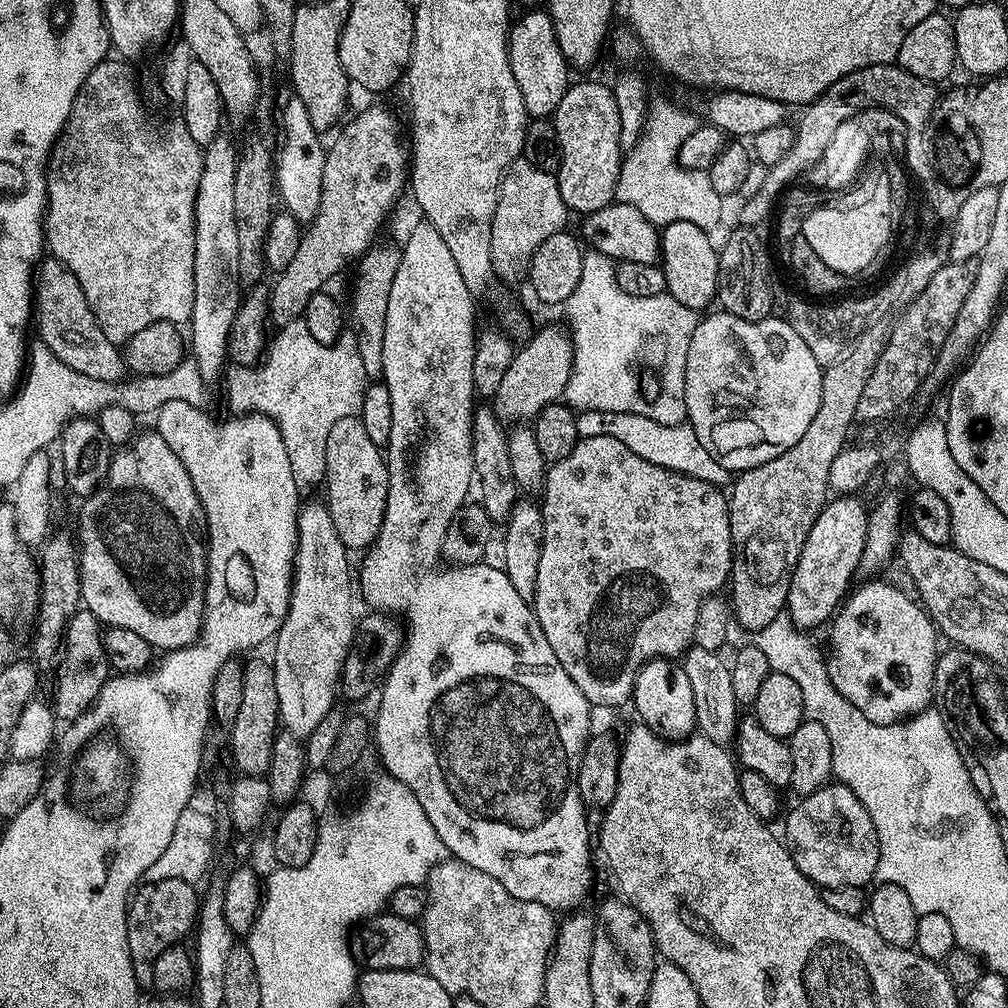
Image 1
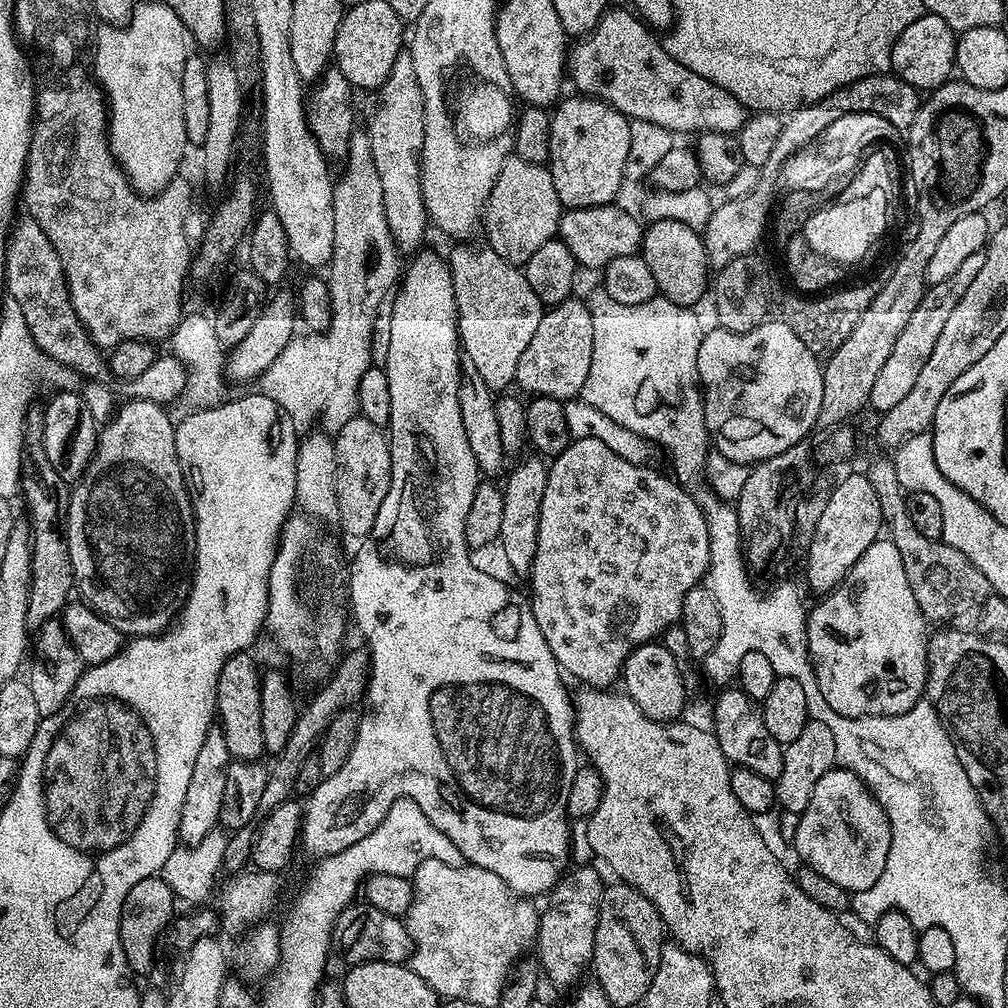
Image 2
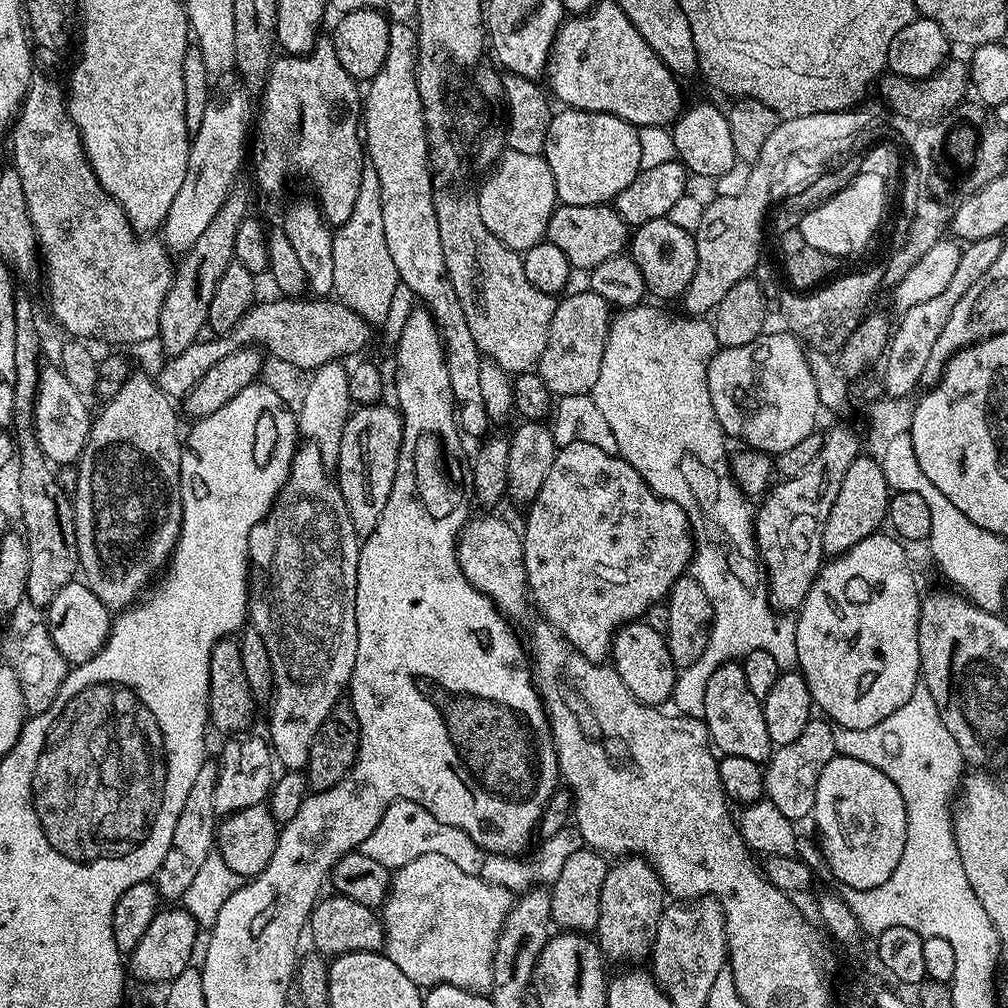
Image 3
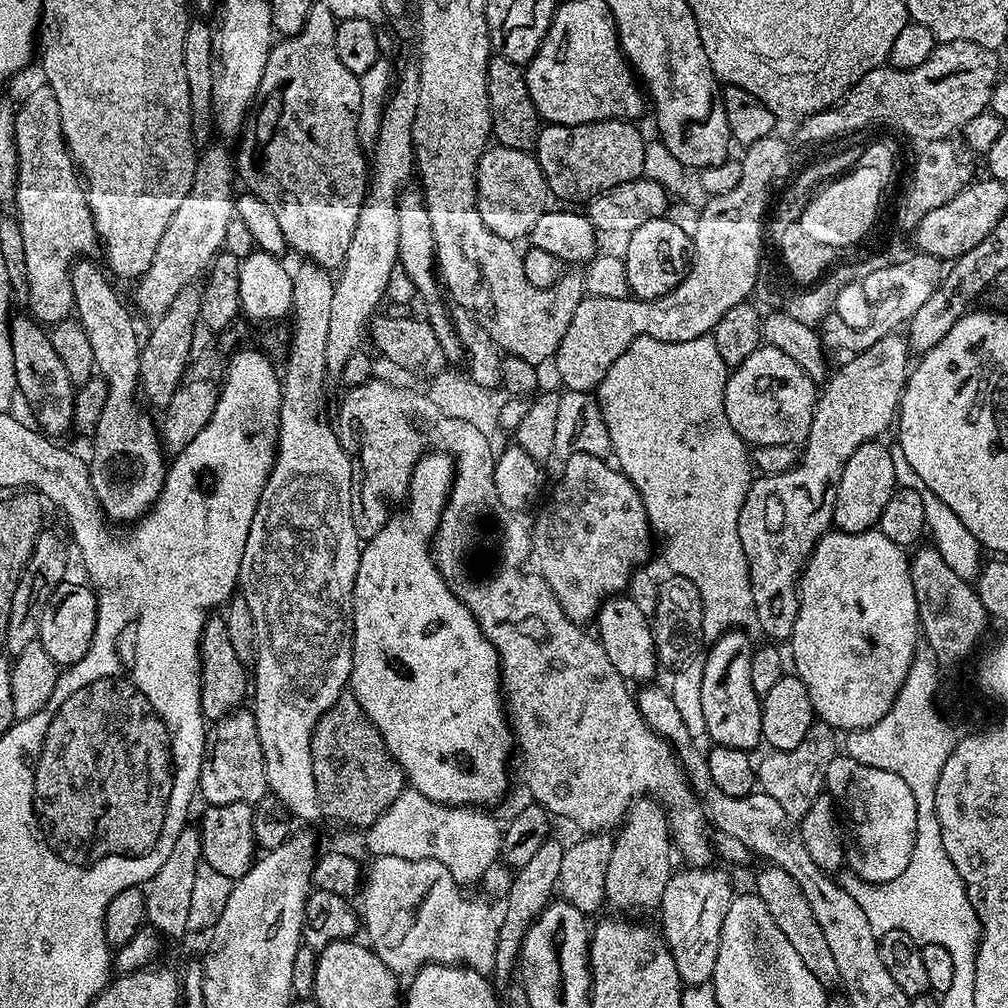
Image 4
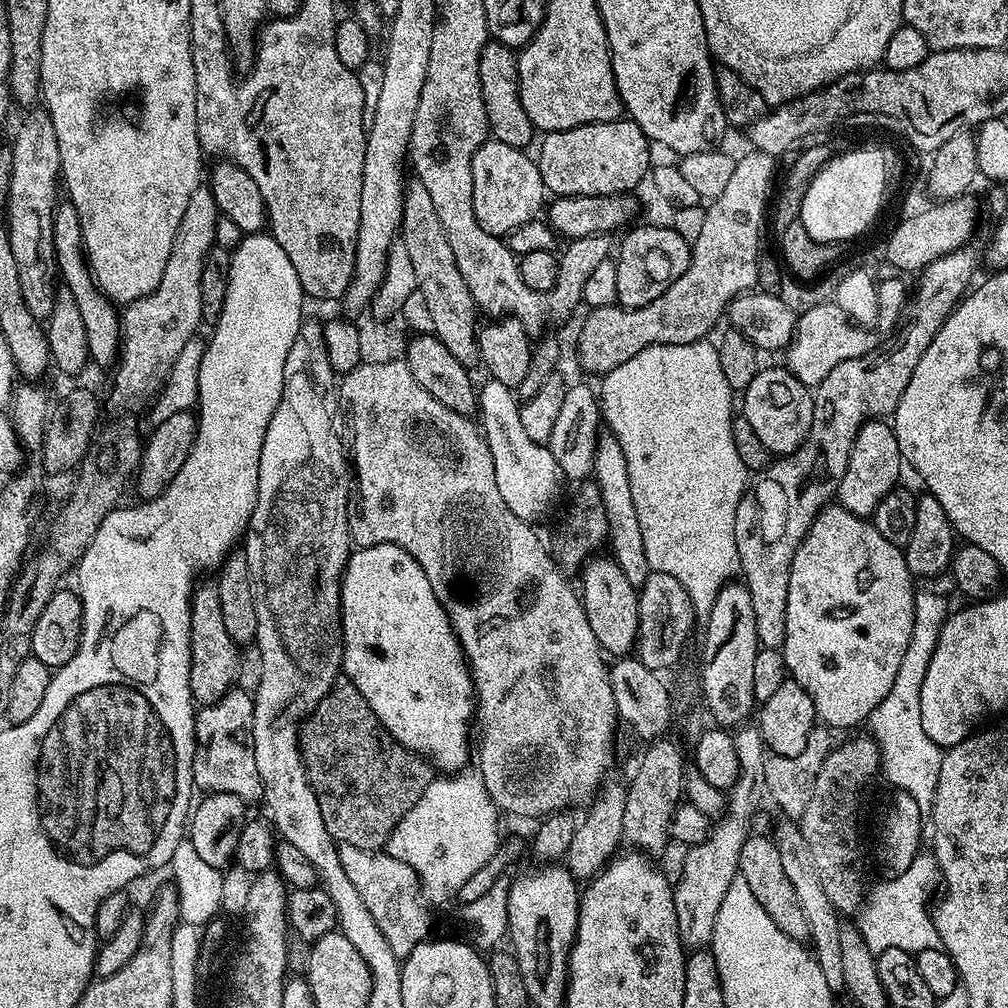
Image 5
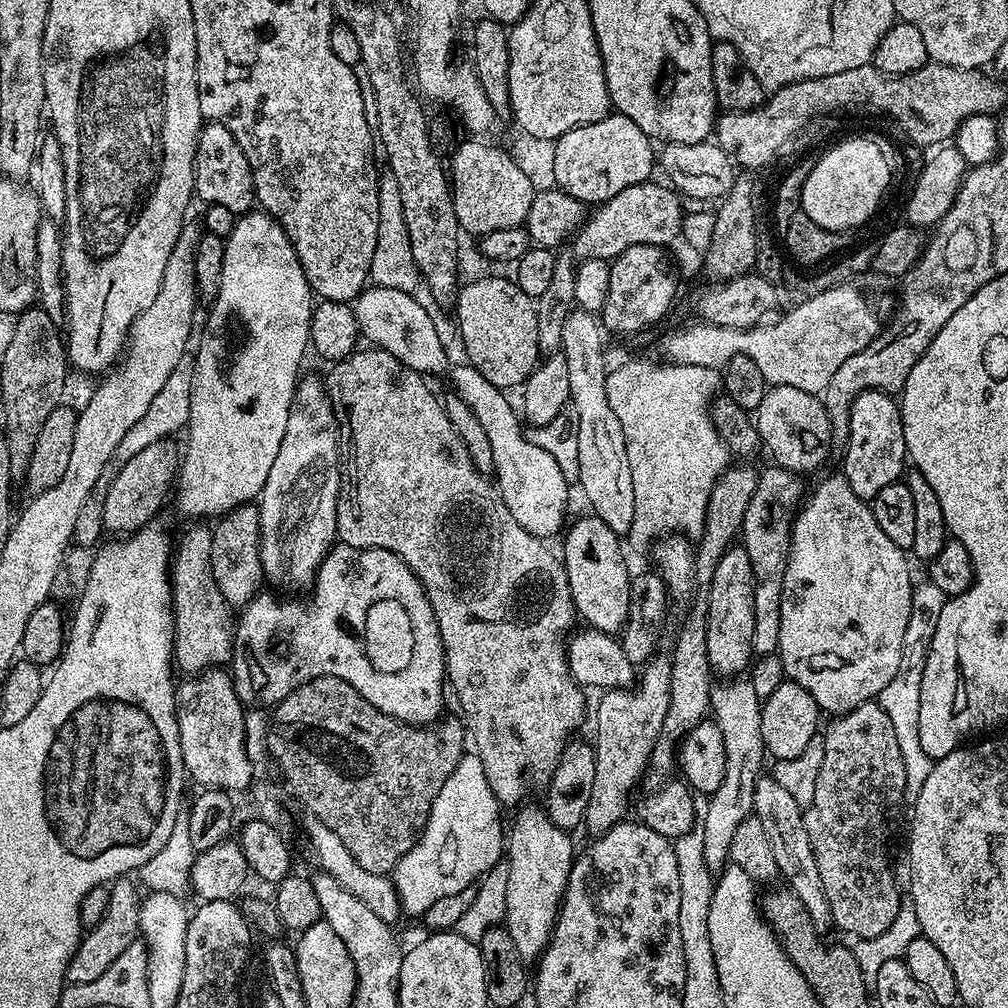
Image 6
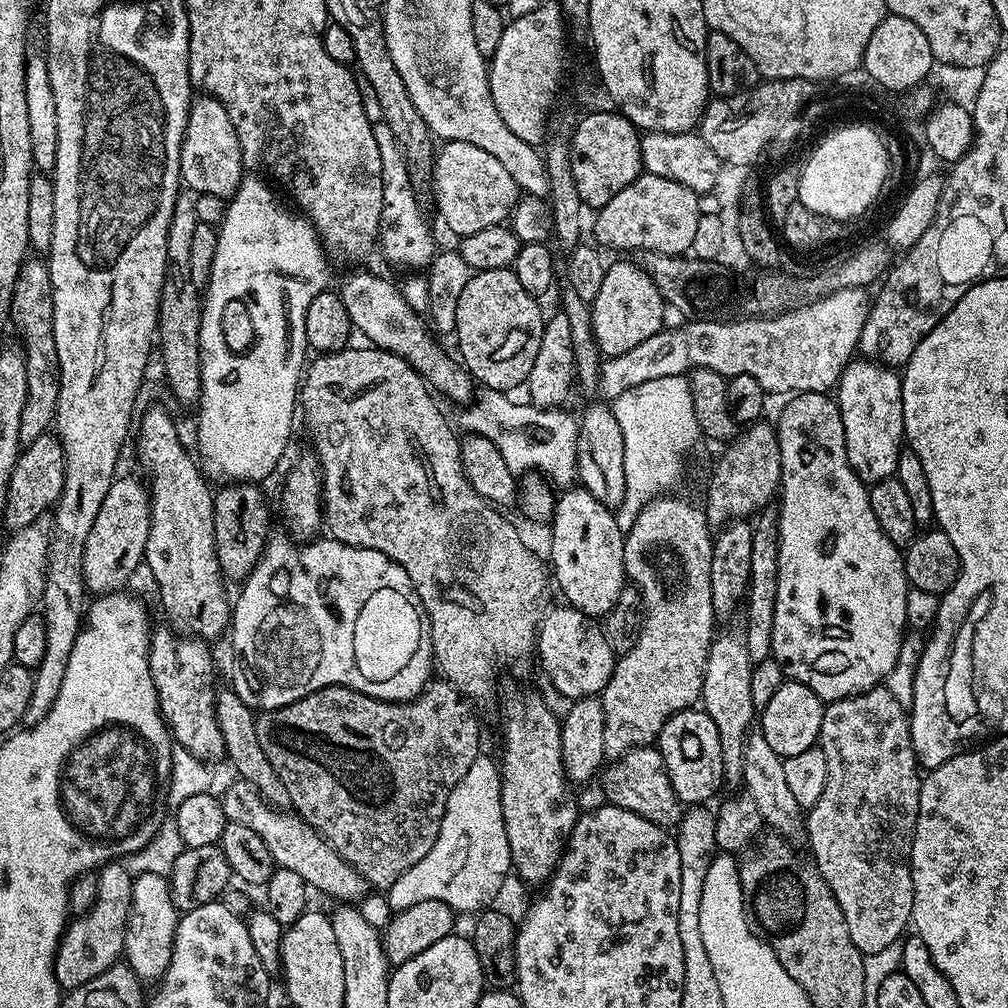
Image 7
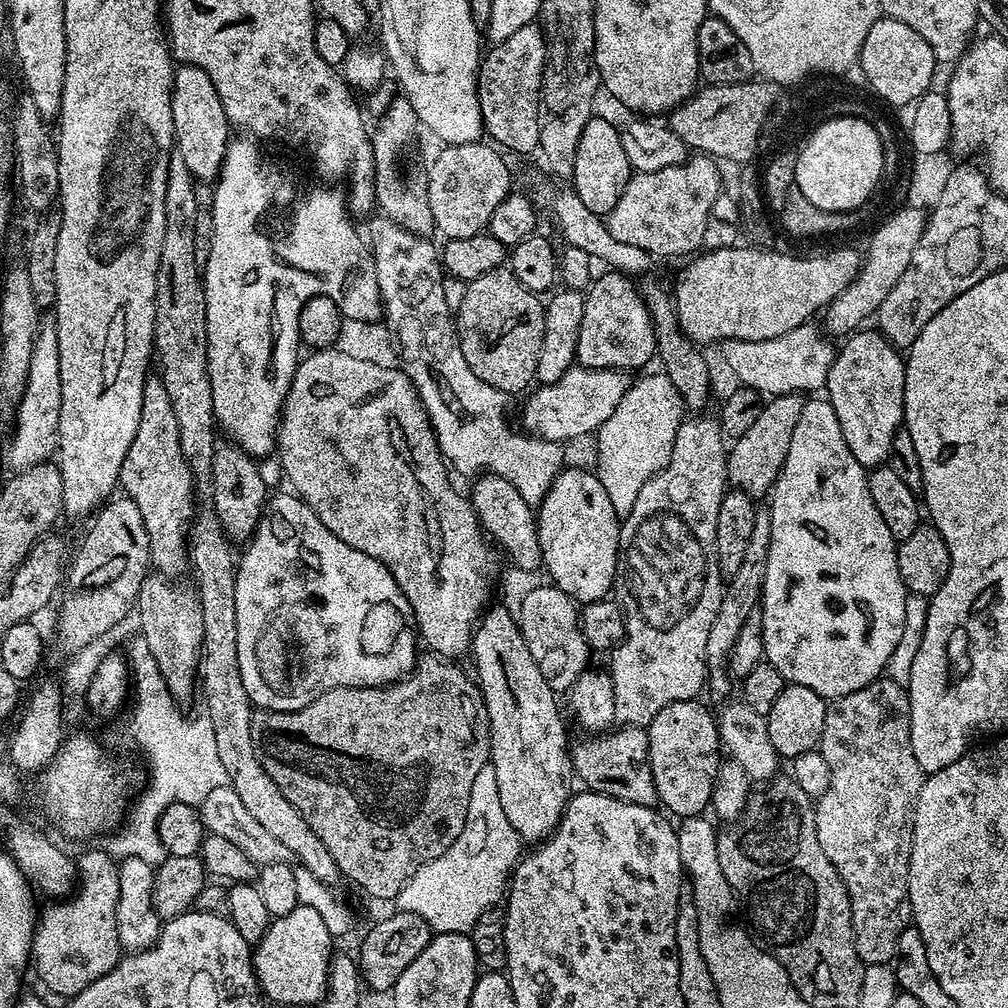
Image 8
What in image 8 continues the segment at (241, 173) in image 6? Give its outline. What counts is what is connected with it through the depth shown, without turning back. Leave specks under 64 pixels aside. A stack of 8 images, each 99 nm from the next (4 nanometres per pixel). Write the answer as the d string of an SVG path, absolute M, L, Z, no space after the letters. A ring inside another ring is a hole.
M180 64L172 73L172 117L174 118L174 152L186 162L186 170L190 170L193 181L212 182L222 170L222 162L226 158L226 150L230 139L230 125L226 118L226 110L222 110L222 98L218 98L218 90L214 90L214 82L210 82L206 70L193 64Z

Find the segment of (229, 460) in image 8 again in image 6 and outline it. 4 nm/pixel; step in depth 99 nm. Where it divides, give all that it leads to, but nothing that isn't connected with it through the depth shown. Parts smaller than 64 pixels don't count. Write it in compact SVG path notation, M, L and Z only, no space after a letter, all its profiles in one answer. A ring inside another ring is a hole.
M255 503L238 506L215 521L210 566L214 582L218 582L218 590L222 590L222 598L226 598L233 610L244 609L261 591L265 578L260 557L260 509Z

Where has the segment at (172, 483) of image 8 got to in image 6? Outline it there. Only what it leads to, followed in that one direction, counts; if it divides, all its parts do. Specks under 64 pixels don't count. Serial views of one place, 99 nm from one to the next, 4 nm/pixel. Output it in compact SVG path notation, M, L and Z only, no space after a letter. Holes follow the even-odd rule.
M192 528L174 548L174 563L170 568L172 581L172 655L177 669L189 677L199 677L210 668L227 665L232 658L234 643L234 612L229 608L210 566L212 528Z

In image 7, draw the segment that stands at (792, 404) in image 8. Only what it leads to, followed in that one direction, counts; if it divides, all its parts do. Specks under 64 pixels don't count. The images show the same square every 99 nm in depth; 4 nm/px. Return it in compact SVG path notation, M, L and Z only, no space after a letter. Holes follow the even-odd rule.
M760 420L743 429L725 448L715 464L708 486L703 510L709 527L719 530L732 520L747 519L758 508L775 499L781 480L781 448L775 427Z

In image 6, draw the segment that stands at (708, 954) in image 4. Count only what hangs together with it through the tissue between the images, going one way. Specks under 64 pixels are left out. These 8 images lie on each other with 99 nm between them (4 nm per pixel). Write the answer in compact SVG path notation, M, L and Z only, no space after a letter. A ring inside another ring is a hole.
M747 678L725 679L712 690L710 716L718 730L722 730L722 746L726 746L726 774L722 774L722 786L710 793L708 809L702 818L704 857L712 870L725 867L734 830L754 812L754 790L758 778L765 771L764 760L766 761L762 742L761 703L758 694L754 694L754 686Z

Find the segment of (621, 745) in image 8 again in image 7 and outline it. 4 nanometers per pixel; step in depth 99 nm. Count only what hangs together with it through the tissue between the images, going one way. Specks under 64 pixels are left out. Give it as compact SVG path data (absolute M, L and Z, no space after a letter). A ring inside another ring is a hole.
M659 747L635 748L622 754L619 760L611 761L599 773L599 780L604 791L603 799L607 803L630 810L646 818L646 822L654 822L659 828L672 830L679 825L682 805L678 794L674 794L674 786L670 786L666 762Z

